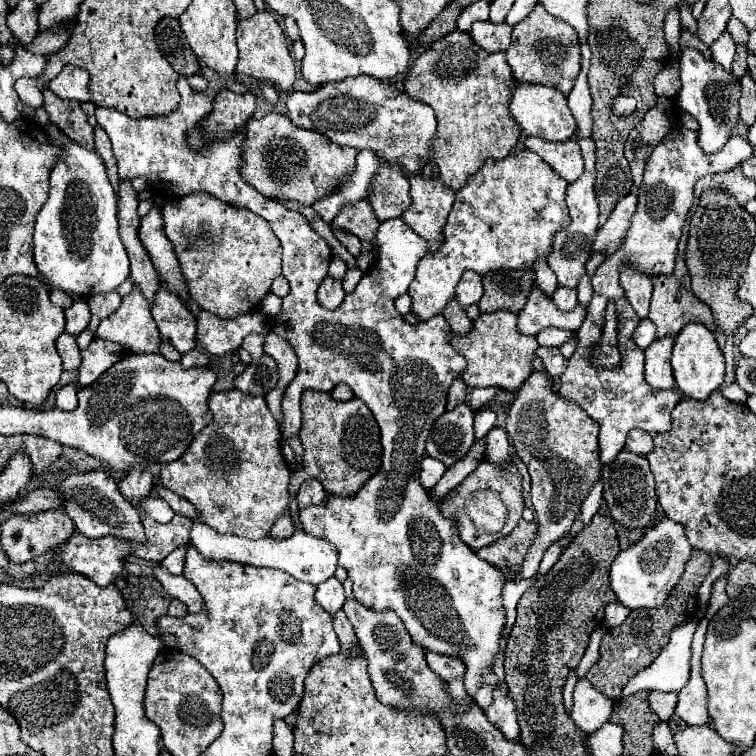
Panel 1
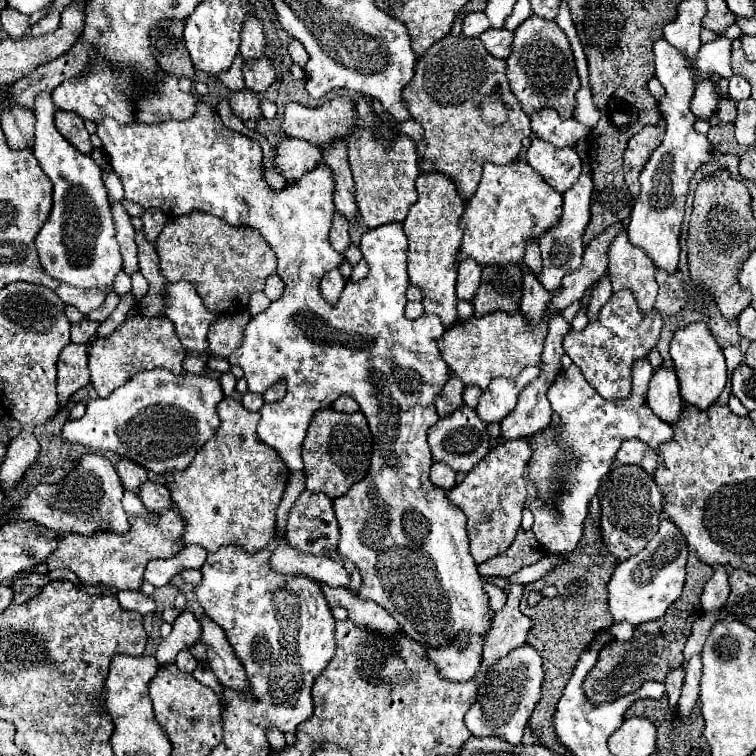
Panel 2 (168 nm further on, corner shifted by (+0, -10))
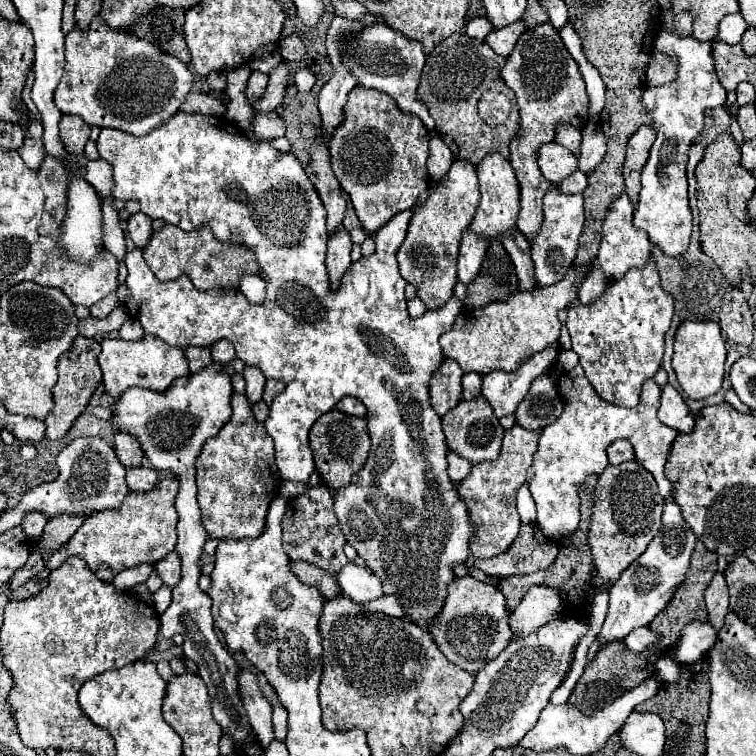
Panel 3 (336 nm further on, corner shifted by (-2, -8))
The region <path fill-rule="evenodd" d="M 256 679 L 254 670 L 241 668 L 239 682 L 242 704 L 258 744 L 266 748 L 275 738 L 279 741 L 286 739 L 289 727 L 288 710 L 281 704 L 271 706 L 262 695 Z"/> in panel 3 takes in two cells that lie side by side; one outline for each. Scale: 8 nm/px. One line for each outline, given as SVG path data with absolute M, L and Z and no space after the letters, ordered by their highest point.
M241 668L239 682L242 704L250 720L253 733L262 748L270 745L275 739L272 721L272 707L260 691L257 675L252 669Z
M272 705L273 731L276 740L284 741L288 733L288 710L283 705Z

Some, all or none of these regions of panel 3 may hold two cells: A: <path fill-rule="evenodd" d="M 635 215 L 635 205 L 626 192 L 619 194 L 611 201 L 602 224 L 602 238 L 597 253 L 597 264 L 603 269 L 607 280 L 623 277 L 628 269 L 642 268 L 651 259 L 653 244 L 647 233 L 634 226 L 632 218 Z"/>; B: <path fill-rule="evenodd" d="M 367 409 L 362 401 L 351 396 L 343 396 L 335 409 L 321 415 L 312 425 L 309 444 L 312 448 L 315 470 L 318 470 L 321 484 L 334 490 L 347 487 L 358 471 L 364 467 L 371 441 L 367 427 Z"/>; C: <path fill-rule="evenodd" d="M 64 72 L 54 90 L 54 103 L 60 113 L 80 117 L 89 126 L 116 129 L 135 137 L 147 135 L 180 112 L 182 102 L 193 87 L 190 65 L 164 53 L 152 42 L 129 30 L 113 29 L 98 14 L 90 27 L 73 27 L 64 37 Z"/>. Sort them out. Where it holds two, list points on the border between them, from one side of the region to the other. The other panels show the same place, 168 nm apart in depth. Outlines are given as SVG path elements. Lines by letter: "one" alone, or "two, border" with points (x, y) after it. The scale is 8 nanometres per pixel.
A: one
B: two, border (335, 409), (337, 408), (345, 413), (365, 418)
C: one

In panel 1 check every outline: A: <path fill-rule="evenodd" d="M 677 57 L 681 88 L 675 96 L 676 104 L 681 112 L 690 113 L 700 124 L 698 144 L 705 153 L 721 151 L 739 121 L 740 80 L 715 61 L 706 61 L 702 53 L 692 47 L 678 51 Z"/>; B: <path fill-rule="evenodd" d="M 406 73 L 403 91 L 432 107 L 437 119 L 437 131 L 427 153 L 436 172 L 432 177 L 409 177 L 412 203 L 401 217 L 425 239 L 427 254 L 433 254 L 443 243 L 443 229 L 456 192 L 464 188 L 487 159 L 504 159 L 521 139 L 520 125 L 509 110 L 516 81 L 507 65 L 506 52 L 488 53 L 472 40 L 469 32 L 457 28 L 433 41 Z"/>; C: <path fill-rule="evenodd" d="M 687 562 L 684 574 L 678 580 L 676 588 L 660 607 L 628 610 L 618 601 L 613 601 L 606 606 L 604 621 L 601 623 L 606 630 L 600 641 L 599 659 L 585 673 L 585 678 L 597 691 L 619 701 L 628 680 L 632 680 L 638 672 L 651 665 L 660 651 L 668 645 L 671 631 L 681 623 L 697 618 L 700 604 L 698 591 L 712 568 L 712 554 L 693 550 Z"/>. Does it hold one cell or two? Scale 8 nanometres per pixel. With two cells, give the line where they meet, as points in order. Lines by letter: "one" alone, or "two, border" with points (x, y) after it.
A: one
B: two, border (437, 172), (438, 177), (455, 192)
C: two, border (630, 610), (621, 624), (606, 629)

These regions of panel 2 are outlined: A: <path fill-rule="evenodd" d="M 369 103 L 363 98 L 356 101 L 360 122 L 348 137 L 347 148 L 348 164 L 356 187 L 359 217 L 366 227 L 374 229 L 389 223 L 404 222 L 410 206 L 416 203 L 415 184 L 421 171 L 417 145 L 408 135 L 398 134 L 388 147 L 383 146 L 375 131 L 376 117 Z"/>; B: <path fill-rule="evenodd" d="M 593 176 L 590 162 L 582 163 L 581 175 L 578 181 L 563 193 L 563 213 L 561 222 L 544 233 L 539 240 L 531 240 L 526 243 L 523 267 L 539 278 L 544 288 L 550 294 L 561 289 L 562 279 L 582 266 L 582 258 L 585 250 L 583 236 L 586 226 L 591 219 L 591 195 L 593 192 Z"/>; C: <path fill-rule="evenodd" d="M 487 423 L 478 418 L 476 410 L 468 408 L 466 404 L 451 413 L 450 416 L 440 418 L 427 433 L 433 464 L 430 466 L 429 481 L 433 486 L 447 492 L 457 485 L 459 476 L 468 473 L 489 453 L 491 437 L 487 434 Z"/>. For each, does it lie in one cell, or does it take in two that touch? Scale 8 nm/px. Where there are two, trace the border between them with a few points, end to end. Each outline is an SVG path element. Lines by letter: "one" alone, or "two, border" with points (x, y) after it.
A: one
B: two, border (537, 240), (542, 260), (540, 277)
C: two, border (433, 462), (442, 462), (452, 468), (458, 476)

